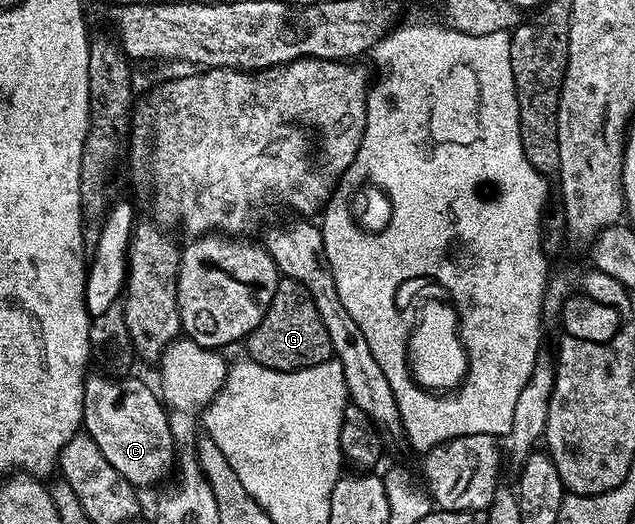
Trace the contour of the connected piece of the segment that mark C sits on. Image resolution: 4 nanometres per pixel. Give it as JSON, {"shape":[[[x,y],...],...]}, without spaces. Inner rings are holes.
{"shape":[[[90,373],[85,379],[84,433],[99,444],[99,452],[107,456],[107,464],[133,486],[153,486],[168,474],[170,477],[175,466],[175,443],[169,427],[169,411],[158,391],[136,376],[110,377],[96,373]]]}

